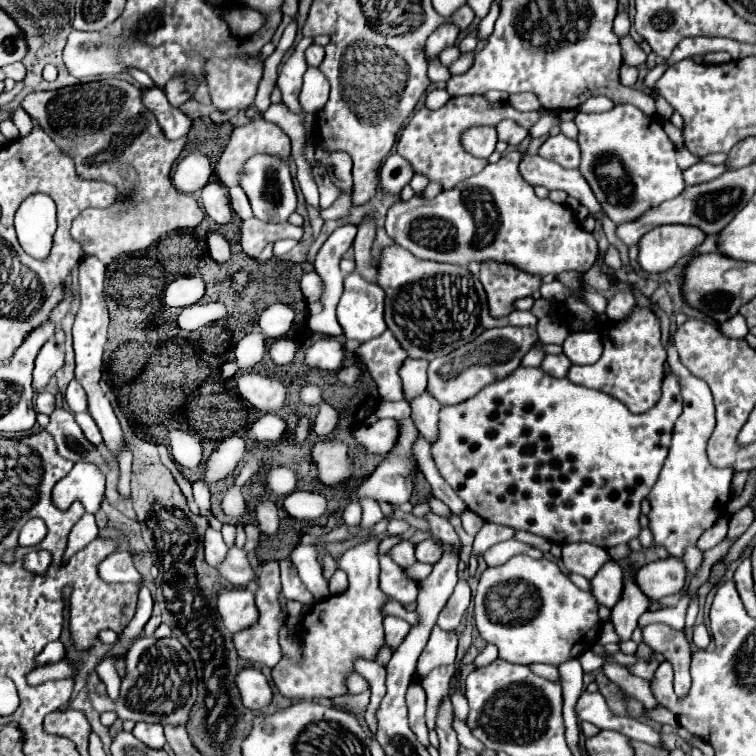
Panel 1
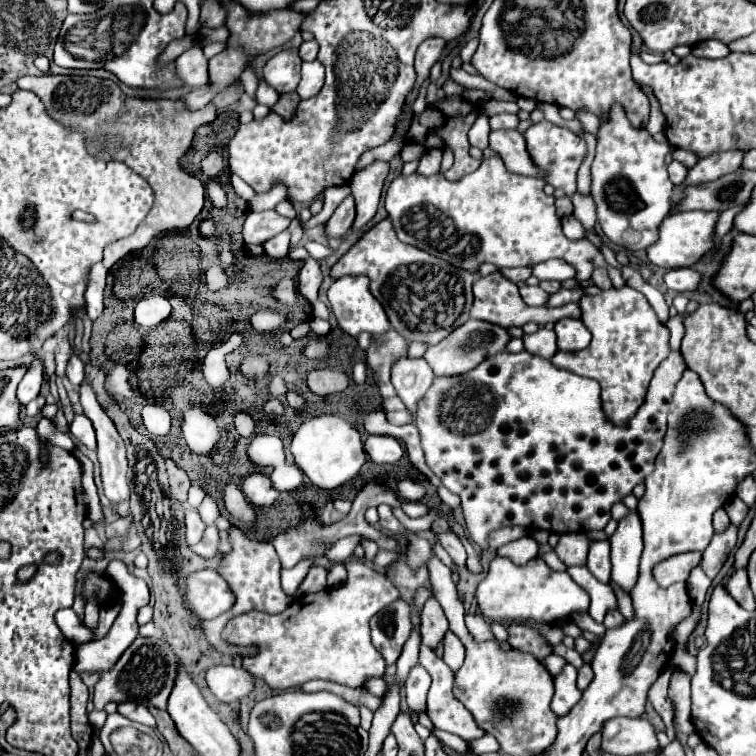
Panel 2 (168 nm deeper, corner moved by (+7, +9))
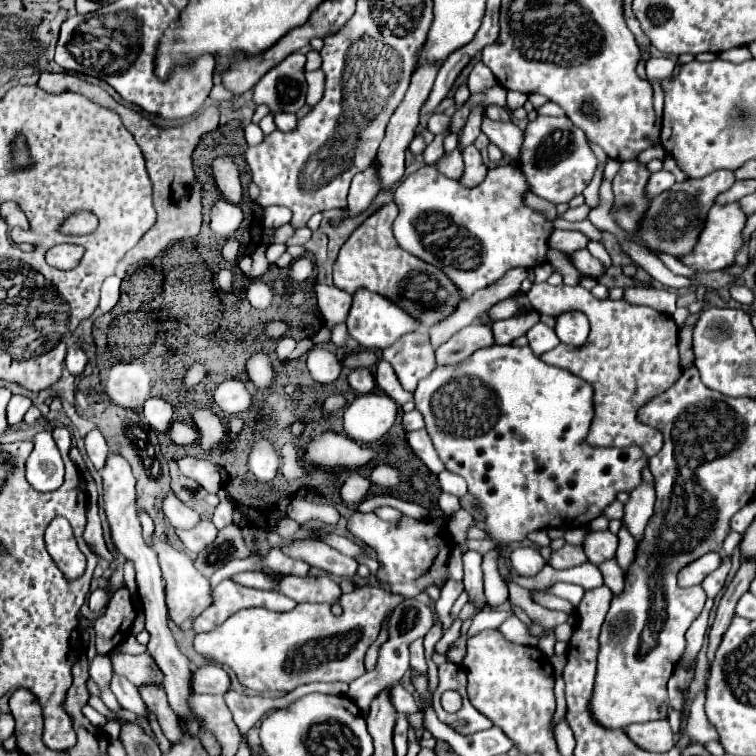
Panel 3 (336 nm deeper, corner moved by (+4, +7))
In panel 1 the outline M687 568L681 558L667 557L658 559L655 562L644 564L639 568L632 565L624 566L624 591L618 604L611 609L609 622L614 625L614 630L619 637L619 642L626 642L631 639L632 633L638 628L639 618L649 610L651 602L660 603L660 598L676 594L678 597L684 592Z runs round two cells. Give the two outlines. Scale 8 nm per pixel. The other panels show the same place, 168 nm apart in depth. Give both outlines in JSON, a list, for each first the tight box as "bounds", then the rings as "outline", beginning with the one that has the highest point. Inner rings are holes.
[{"bounds":[633,557,687,603],"outline":[[[667,557],[644,564],[633,570],[633,582],[651,602],[660,603],[660,598],[684,592],[687,568],[681,558]]]},{"bounds":[609,565,650,642],"outline":[[[632,565],[624,566],[624,591],[618,604],[611,609],[609,622],[619,637],[619,642],[631,639],[632,633],[638,628],[639,618],[649,610],[650,598],[640,591],[633,582]]]}]

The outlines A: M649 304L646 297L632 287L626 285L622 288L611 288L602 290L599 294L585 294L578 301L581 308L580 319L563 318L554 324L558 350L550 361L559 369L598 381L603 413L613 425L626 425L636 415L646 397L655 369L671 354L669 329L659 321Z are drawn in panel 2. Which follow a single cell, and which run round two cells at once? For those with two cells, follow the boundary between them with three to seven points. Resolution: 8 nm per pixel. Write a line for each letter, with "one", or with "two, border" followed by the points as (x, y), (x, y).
A: two, border (580, 318), (590, 332), (591, 337), (588, 345), (579, 350), (558, 350)

